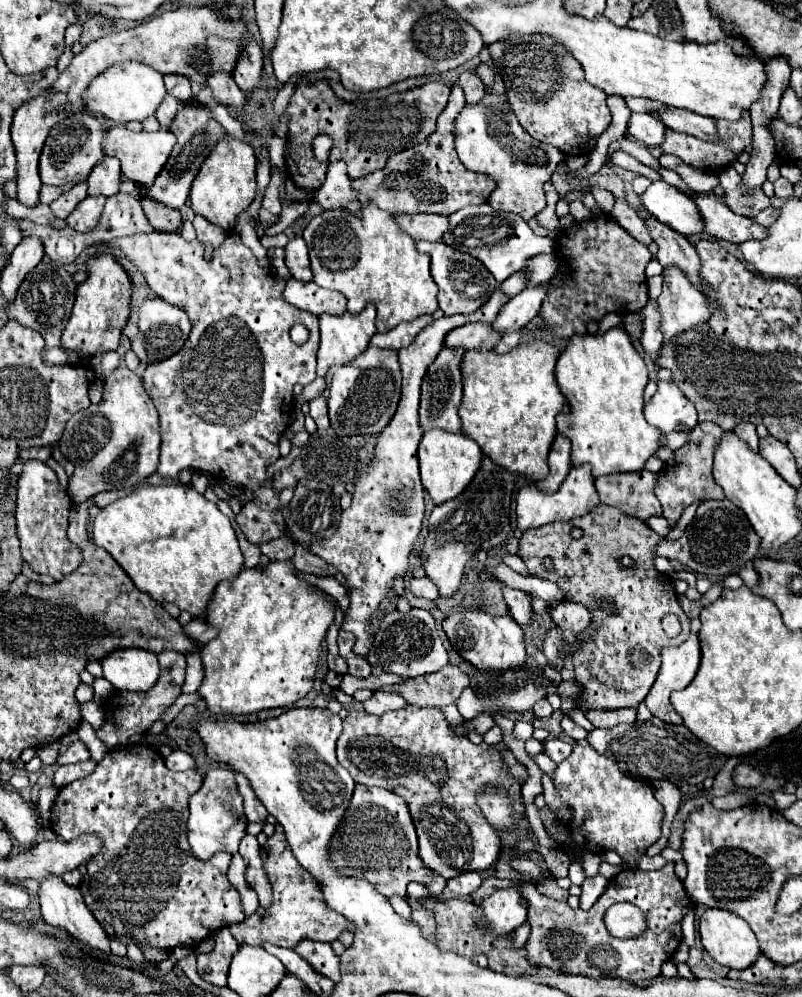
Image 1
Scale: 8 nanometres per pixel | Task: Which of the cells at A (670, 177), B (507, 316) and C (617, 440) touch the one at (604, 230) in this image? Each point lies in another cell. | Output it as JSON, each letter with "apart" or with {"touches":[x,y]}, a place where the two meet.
{"A":"apart","B":{"touches":[545,298]},"C":{"touches":[576,334]}}

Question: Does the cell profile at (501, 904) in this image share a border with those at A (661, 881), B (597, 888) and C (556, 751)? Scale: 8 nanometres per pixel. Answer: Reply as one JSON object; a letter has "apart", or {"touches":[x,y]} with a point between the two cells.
{"A":{"touches":[508,888]},"B":"apart","C":"apart"}

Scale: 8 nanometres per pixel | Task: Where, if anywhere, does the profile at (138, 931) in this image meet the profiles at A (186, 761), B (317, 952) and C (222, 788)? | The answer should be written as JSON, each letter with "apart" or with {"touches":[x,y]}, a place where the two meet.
{"A":{"touches":[174,770]},"B":"apart","C":{"touches":[186,832]}}

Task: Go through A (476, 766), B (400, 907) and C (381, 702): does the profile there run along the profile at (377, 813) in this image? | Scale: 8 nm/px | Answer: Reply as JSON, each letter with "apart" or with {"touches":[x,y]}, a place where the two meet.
{"A":{"touches":[409,814]},"B":{"touches":[398,895]},"C":"apart"}

